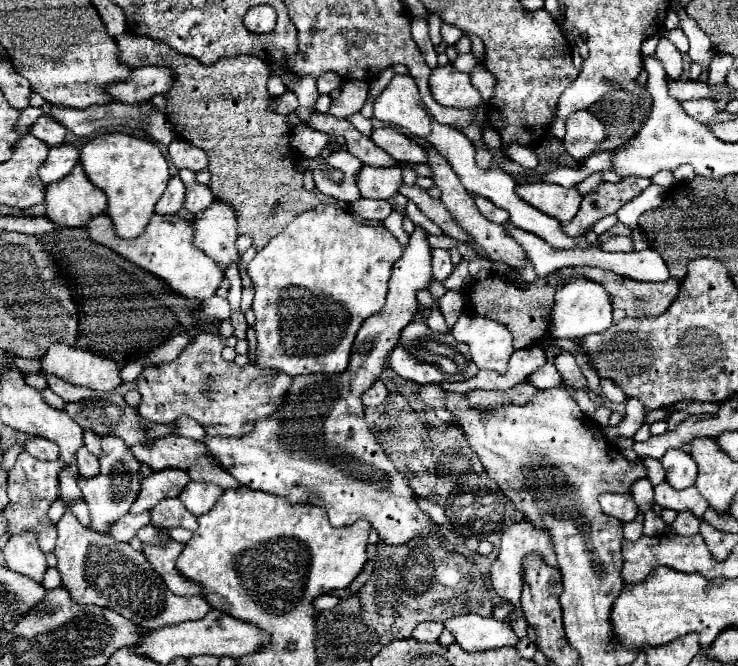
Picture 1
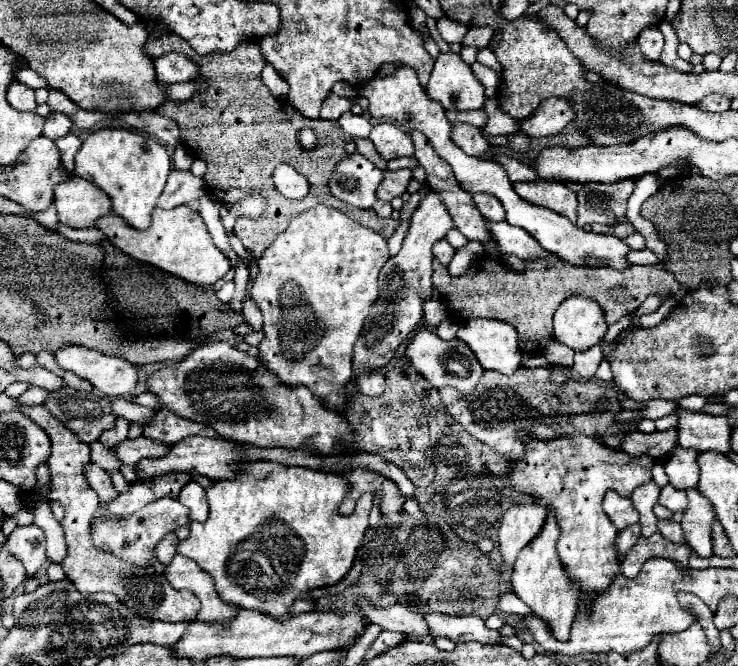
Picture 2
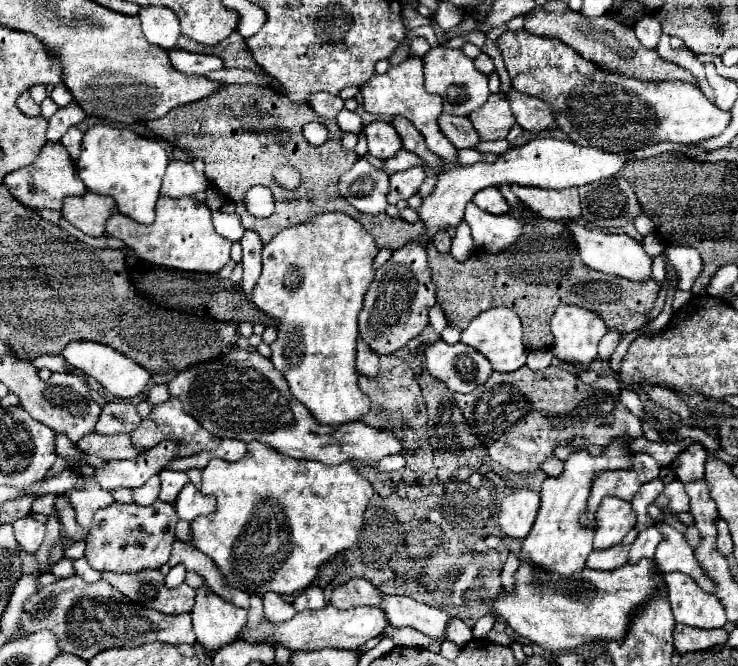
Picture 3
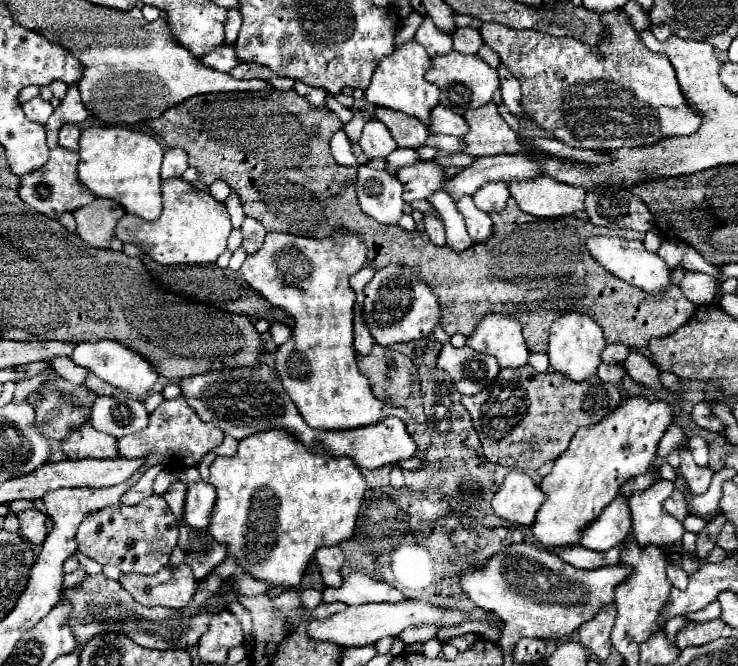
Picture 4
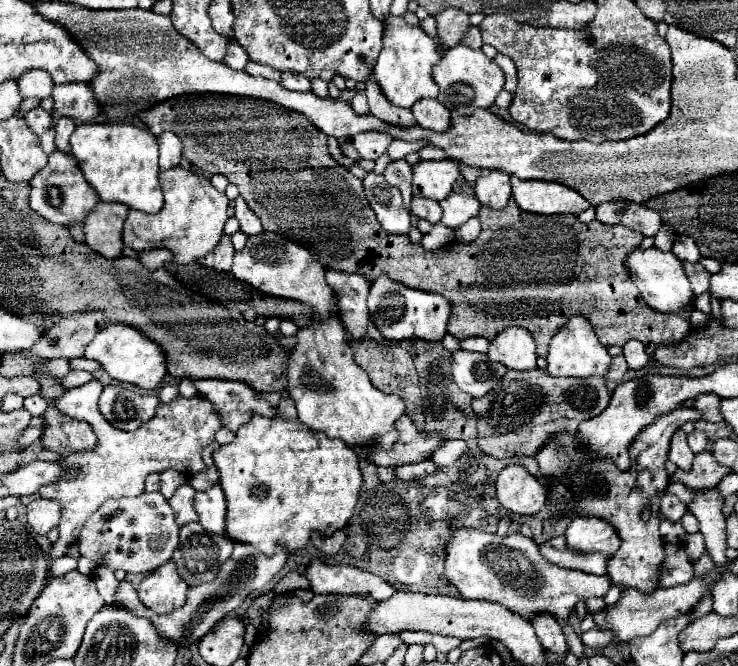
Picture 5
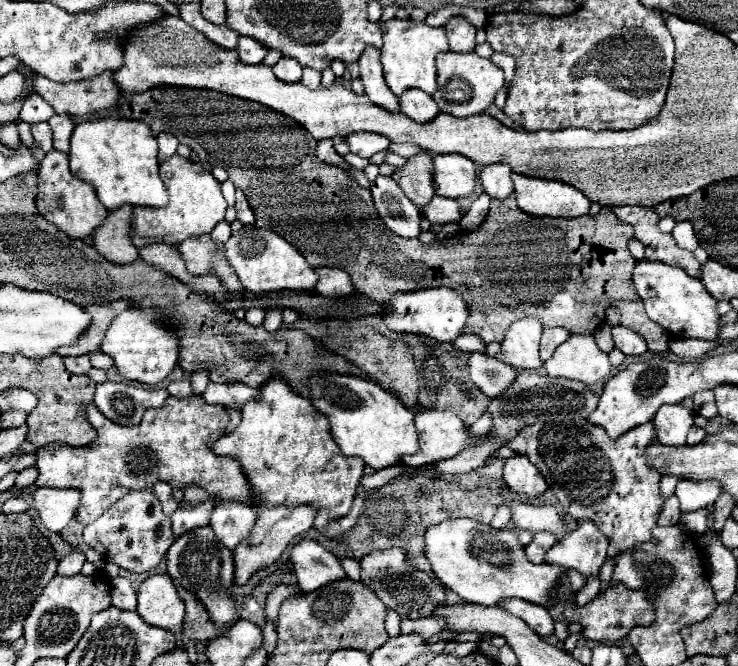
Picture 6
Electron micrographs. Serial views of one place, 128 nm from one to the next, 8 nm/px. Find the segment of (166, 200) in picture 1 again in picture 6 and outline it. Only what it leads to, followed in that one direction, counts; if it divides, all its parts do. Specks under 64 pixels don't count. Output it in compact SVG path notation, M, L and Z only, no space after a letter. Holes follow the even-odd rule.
M160 132L156 136L158 140L158 160L166 160L168 156L176 154L176 148L178 148L178 140L174 134L170 132Z

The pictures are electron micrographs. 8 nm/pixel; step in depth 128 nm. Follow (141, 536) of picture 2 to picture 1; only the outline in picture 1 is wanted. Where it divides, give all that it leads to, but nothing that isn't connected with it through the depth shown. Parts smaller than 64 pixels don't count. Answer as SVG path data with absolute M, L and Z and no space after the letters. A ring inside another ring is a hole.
M164 498L150 510L150 524L156 528L186 528L196 530L198 522L196 516L192 516L184 504L180 504L178 498Z

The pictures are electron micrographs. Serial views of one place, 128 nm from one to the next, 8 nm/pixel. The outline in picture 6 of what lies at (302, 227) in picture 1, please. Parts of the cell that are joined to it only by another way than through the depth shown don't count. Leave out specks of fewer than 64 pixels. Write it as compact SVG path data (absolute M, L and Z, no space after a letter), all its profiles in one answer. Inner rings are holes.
M246 224L240 232L230 236L226 244L226 262L234 268L242 286L254 294L274 290L312 290L316 284L316 272L308 266L304 256L276 232L258 228L256 224ZM318 374L310 378L312 404L330 420L330 432L346 456L360 456L366 466L382 470L400 464L404 454L420 450L420 434L414 426L414 414L388 390L376 382L344 376L344 374Z

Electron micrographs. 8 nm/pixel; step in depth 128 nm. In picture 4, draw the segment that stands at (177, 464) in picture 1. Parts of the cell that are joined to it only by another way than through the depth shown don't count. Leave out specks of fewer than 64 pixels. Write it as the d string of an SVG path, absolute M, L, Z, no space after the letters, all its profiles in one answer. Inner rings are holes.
M90 422L70 430L68 436L64 440L60 440L60 446L62 446L62 452L70 460L80 460L80 458L116 458L118 456L116 438L96 430Z

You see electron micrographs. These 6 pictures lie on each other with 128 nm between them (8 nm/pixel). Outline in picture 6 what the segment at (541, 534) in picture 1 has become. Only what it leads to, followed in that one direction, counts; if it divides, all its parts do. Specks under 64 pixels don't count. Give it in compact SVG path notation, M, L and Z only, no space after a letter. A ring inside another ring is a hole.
M514 454L504 462L504 480L512 492L526 500L534 500L548 488L544 476L524 454Z

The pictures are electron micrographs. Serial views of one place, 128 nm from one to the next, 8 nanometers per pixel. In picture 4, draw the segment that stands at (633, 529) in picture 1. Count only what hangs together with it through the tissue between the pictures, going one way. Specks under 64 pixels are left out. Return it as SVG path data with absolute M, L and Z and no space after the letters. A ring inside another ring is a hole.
M568 544L568 546L556 548L556 554L574 568L596 570L596 568L602 568L602 566L618 564L620 562L620 550L622 550L622 546L610 548L608 552L594 552L594 550L580 546L580 544Z

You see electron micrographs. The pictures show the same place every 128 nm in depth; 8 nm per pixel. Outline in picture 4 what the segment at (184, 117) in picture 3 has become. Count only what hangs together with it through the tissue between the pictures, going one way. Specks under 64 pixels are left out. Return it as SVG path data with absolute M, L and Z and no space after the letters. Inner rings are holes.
M288 90L288 92L238 92L238 94L224 94L224 116L220 116L220 120L200 120L200 128L196 132L190 134L190 138L184 142L184 150L188 152L188 164L192 168L198 170L198 180L202 184L212 184L214 180L222 178L230 184L230 188L234 188L242 200L242 206L244 206L244 214L246 216L252 216L256 220L260 220L266 228L266 232L288 232L288 234L300 234L300 236L308 236L308 238L316 238L316 240L322 240L322 238L328 238L332 236L332 232L338 228L338 230L350 230L352 234L358 234L364 242L366 242L366 248L368 248L368 260L364 266L372 266L374 270L380 270L388 264L402 264L402 266L410 266L426 284L428 288L438 296L438 302L440 302L440 308L442 308L442 320L440 320L440 326L446 330L448 336L454 336L454 334L464 334L464 336L470 336L476 326L480 324L478 320L490 312L494 306L496 306L496 312L500 314L508 314L508 316L514 316L522 326L524 326L524 338L526 338L526 344L528 344L528 350L530 352L546 352L548 350L548 336L550 336L550 326L554 324L554 320L566 312L586 312L588 316L592 316L602 328L604 328L604 338L608 344L626 344L626 346L638 346L638 348L644 348L648 346L648 342L652 338L658 338L658 336L668 336L672 332L676 332L684 322L690 320L692 312L696 310L696 306L680 292L680 288L668 288L668 296L660 296L660 300L656 300L654 296L648 296L646 292L642 292L640 288L632 286L632 284L626 284L624 280L616 278L614 274L610 274L608 270L594 270L594 262L580 262L580 256L590 256L588 248L586 248L586 240L590 236L620 236L620 238L636 238L636 240L644 240L644 234L640 232L632 232L632 230L612 230L612 228L600 228L600 226L594 226L590 222L582 222L578 220L576 216L562 216L562 218L536 218L536 216L530 216L530 214L524 214L520 212L518 204L510 198L508 200L508 206L502 210L502 212L492 212L490 218L494 222L494 230L492 230L492 236L486 240L486 242L478 242L478 244L472 244L468 250L464 252L454 252L452 248L448 246L434 246L428 236L424 234L418 234L418 232L404 232L400 226L384 226L376 220L372 220L368 214L362 212L360 204L358 204L358 198L356 198L356 192L352 190L352 186L356 186L356 170L354 168L348 168L348 166L340 166L338 162L334 162L332 154L330 154L330 148L328 148L328 142L332 138L334 132L338 132L342 128L342 122L340 118L324 108L324 106L312 106L306 98L298 96L294 90ZM532 316L540 316L540 322L534 324L534 322L528 322Z

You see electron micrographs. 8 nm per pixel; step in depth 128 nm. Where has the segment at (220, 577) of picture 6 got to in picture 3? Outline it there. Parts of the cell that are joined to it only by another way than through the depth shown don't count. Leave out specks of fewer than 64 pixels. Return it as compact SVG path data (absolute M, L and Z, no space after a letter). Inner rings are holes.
M180 520L180 522L176 524L176 538L178 538L180 542L186 542L186 544L192 542L192 530L190 530L190 524L188 524L188 522Z

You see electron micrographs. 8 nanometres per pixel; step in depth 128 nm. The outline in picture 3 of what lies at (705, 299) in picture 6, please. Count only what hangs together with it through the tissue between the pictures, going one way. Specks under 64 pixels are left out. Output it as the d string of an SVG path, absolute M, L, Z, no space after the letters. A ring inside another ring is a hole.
M580 220L572 222L572 236L578 244L578 252L582 256L582 262L598 272L628 278L634 282L646 282L652 278L652 258L646 254L642 242L626 236L626 234L604 234L598 230L588 230L582 226Z

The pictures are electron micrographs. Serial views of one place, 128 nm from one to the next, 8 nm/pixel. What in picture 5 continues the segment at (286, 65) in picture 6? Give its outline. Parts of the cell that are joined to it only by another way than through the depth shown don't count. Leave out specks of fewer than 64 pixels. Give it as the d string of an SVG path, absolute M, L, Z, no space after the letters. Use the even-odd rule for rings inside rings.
M284 72L280 84L282 84L284 88L288 88L288 90L298 90L298 92L308 92L308 90L312 90L312 88L310 88L310 80L308 80L306 76L298 74L298 72Z

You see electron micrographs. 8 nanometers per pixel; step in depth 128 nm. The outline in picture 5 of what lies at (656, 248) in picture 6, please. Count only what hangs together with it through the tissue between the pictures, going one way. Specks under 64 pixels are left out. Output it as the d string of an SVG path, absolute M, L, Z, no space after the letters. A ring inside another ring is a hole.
M606 202L596 206L596 218L604 224L622 224L638 230L642 236L654 238L662 226L660 214L644 204L634 202ZM682 260L682 266L684 266L684 270L686 270L686 274L688 274L690 282L692 282L692 290L696 292L696 296L702 294L702 292L708 292L708 276L710 274L698 262L690 264L690 262Z

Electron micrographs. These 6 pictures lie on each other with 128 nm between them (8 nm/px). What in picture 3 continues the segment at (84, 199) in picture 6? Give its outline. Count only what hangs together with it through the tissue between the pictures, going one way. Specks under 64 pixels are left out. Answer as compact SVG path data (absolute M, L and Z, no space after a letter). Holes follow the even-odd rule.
M46 142L42 148L40 160L36 160L30 166L24 166L4 178L4 184L8 186L10 194L20 200L28 208L48 208L48 210L60 210L64 204L64 198L68 196L84 196L86 186L80 180L76 166L68 154L68 150L60 142Z

